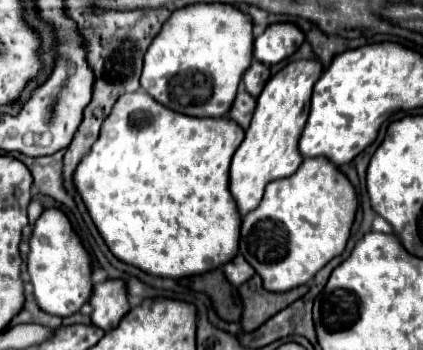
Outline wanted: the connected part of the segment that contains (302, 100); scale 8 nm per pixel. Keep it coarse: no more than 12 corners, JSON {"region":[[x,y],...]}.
{"region":[[292,60],[268,80],[230,190],[242,216],[268,182],[302,164],[320,60]]}

